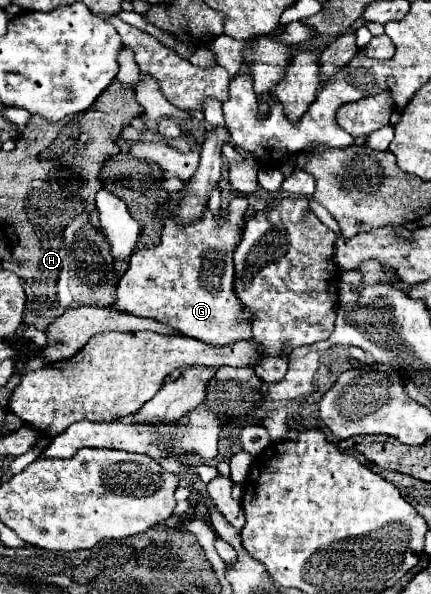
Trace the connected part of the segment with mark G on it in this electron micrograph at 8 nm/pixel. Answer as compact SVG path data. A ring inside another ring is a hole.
M237 196L229 202L225 216L221 216L219 222L213 220L209 210L203 212L203 218L199 220L199 224L191 224L191 226L179 226L173 220L165 220L163 234L161 234L163 240L159 242L159 246L149 250L137 250L129 258L129 268L117 284L117 300L113 302L113 308L123 314L153 318L157 322L169 324L171 328L179 330L185 336L191 336L195 340L215 344L215 346L233 344L237 340L249 340L251 328L247 320L251 316L247 316L249 312L241 306L241 302L233 292L233 276L235 276L233 252L241 238L241 218L245 210L247 210L247 198Z

